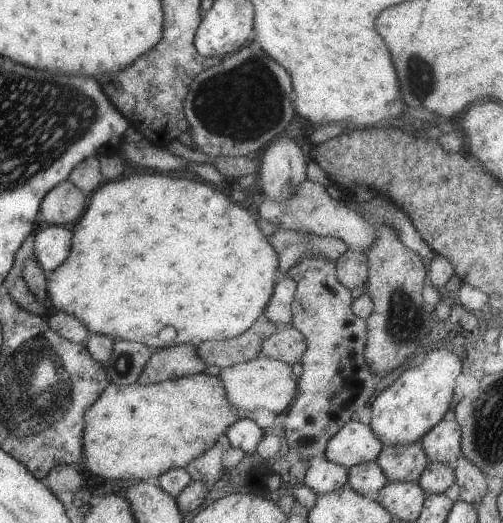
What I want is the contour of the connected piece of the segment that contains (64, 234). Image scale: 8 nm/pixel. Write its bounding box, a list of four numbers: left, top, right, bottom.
[33,225,71,273]

